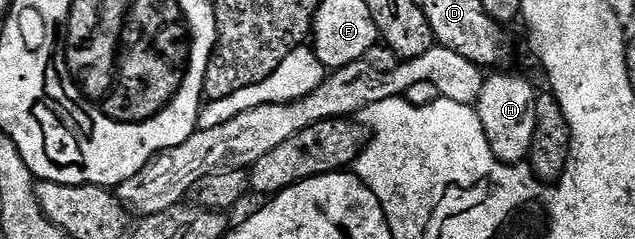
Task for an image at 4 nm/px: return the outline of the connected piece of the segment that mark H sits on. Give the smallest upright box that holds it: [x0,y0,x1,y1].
[475,72,538,164]

